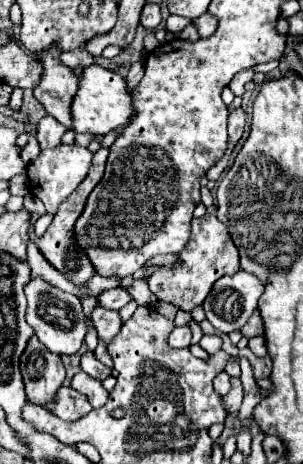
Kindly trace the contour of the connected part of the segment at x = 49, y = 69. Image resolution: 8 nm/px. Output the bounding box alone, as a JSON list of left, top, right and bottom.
[34,47,78,131]

